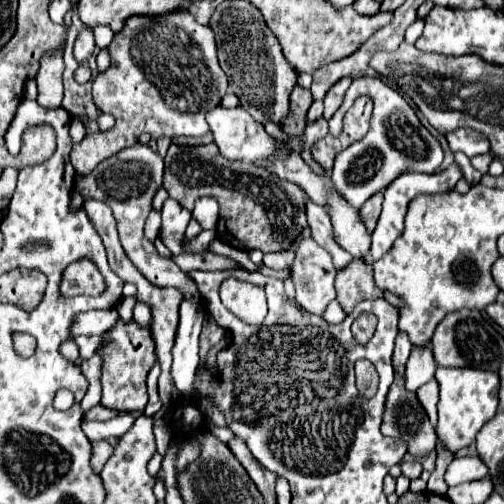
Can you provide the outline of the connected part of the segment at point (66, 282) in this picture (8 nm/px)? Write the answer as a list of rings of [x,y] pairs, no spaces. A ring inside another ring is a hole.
[[[80,260],[66,267],[59,290],[66,298],[80,295],[96,297],[106,290],[106,282],[92,262]]]

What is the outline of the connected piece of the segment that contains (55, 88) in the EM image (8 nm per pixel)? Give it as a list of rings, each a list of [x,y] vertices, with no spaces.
[[[62,52],[52,54],[52,58],[44,58],[40,62],[40,74],[36,76],[38,88],[38,98],[36,102],[44,108],[60,108],[63,99],[64,62],[62,62]]]

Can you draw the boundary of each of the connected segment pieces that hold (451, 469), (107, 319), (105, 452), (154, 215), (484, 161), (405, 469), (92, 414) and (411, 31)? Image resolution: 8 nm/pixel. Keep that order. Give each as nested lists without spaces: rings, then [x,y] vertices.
[[[478,456],[454,458],[446,470],[446,482],[448,482],[448,486],[458,486],[464,482],[482,480],[486,474],[488,474],[486,464]]]
[[[115,308],[82,312],[82,314],[78,314],[76,320],[72,322],[70,334],[72,334],[72,338],[81,335],[102,336],[108,331],[108,328],[116,322],[116,318],[118,318],[118,314]]]
[[[94,442],[92,444],[92,468],[96,470],[96,474],[100,474],[102,466],[106,464],[106,460],[112,456],[114,446],[110,442]]]
[[[152,210],[148,220],[146,220],[146,226],[144,226],[144,234],[148,236],[148,240],[156,240],[158,238],[158,230],[160,230],[160,212]]]
[[[486,152],[486,154],[478,154],[478,156],[474,156],[470,162],[472,162],[472,166],[476,168],[476,170],[480,170],[482,174],[486,174],[488,172],[488,164],[492,162],[492,152]]]
[[[418,460],[402,462],[402,464],[400,464],[400,468],[402,468],[402,476],[406,476],[406,478],[410,478],[410,480],[420,478],[420,474],[422,474],[422,466],[420,466],[420,462],[418,462]]]
[[[100,404],[94,406],[90,412],[86,412],[86,420],[110,420],[114,416],[116,416],[114,410],[108,410],[108,408],[100,406]]]
[[[417,18],[406,30],[404,40],[408,44],[415,44],[421,36],[424,28],[425,19]]]

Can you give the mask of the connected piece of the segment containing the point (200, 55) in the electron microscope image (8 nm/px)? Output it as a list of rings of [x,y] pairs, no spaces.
[[[180,8],[160,16],[130,16],[124,28],[114,36],[108,46],[108,54],[112,58],[110,70],[98,74],[94,80],[94,102],[102,112],[108,112],[116,118],[116,126],[106,132],[86,134],[82,142],[72,146],[70,162],[78,174],[90,174],[102,160],[120,152],[138,142],[142,132],[148,132],[152,138],[160,136],[204,136],[208,132],[206,112],[216,108],[226,94],[226,74],[222,72],[216,58],[216,42],[212,30],[194,20],[194,16]]]

